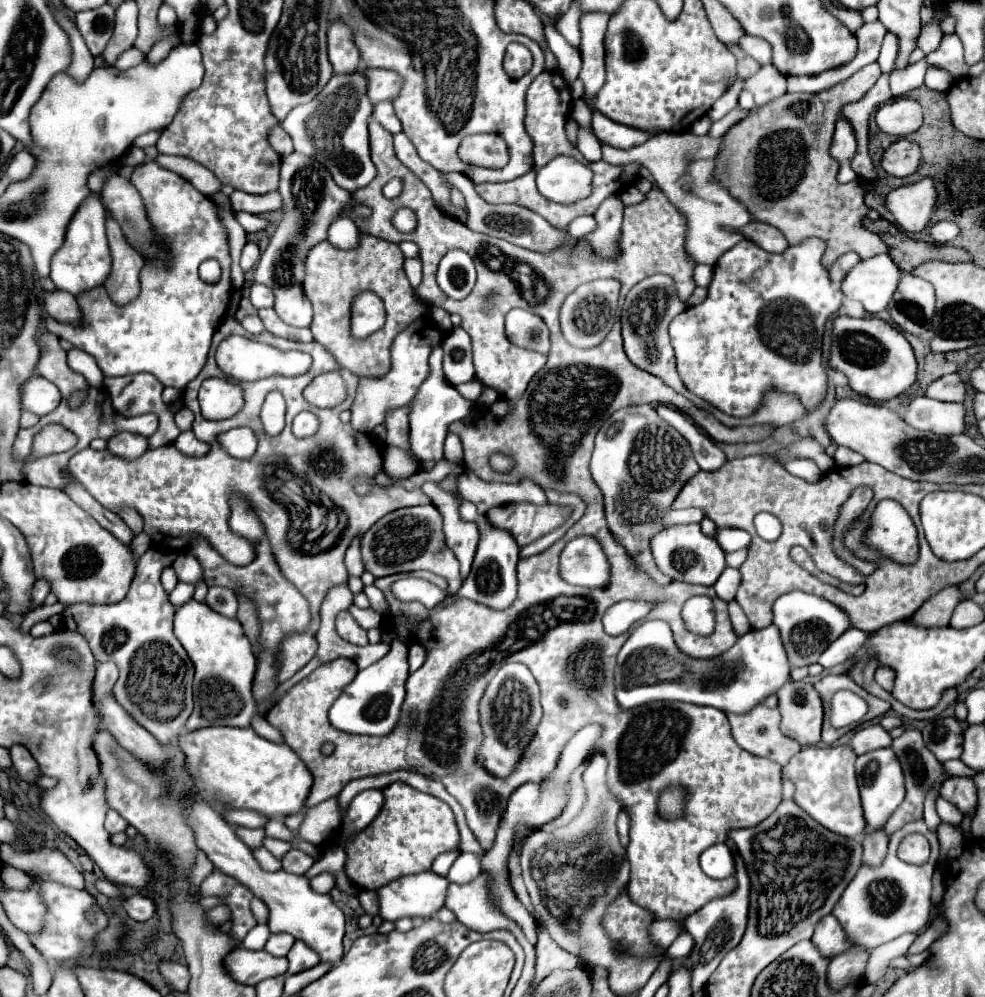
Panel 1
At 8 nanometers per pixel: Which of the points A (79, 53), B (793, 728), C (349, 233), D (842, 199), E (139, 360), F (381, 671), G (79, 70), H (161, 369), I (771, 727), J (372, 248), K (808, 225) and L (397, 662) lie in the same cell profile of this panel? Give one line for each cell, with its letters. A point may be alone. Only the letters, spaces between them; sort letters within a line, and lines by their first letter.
A G
B
C
D K
E H
F L
I
J

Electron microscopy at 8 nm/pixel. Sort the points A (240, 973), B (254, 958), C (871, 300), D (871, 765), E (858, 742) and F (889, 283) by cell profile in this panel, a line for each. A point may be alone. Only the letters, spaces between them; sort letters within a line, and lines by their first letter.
A B
C F
D
E

